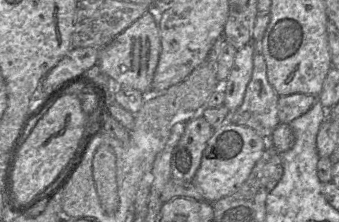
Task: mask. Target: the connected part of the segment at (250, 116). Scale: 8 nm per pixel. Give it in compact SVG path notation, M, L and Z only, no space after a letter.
M259 51L253 56L251 79L246 87L242 104L231 114L230 122L248 126L263 138L270 138L280 124L278 119L279 95L267 80L266 63Z

